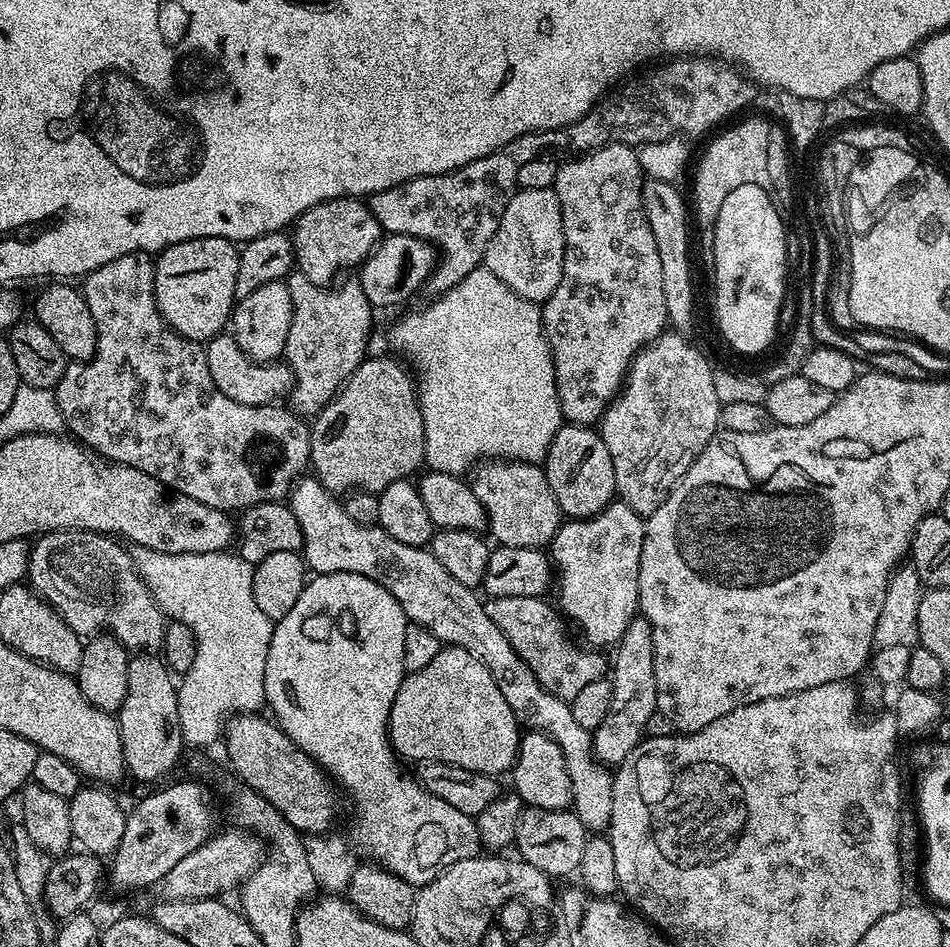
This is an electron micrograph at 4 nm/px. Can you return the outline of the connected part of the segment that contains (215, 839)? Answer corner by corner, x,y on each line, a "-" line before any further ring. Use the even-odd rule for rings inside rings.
231,830
213,835
211,839
198,846
193,853
186,855
162,878
158,878
156,884
150,888
150,892
156,895
157,901
165,900
215,900
223,897
223,892
239,889
245,880
252,876
260,867
262,859
262,844
251,831

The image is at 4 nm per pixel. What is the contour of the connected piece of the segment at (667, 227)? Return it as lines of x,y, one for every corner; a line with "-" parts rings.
655,178
645,181
643,186
643,210
654,235
658,258
661,259
662,292
665,295
668,324
675,331
689,331
694,320
694,286
690,268
690,210
687,201
670,183

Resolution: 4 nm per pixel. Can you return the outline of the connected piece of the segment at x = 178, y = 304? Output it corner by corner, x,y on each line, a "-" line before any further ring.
221,236
178,242
155,257
154,294
160,317
187,340
207,342
225,331
237,303
234,282
238,282
237,245

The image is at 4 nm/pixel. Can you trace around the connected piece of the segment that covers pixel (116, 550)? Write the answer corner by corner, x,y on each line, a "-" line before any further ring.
84,530
43,533
28,553
27,583
37,596
57,610
74,607
76,600
96,604
101,622
108,627
105,629
125,648
159,649
164,642
166,617
136,572
129,549
112,540
115,539
111,535
89,534

